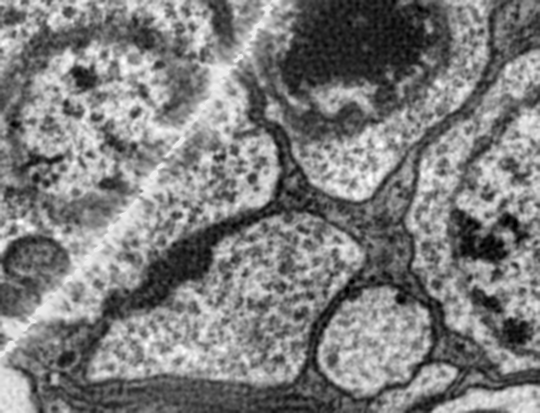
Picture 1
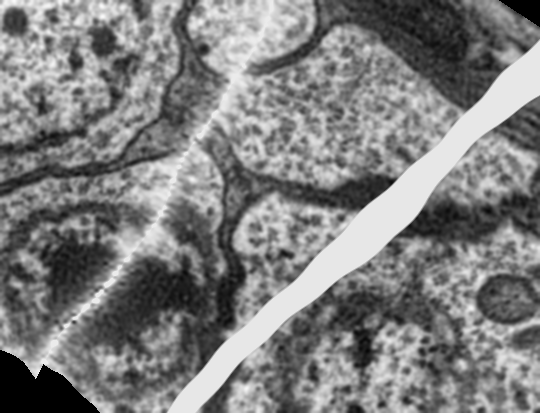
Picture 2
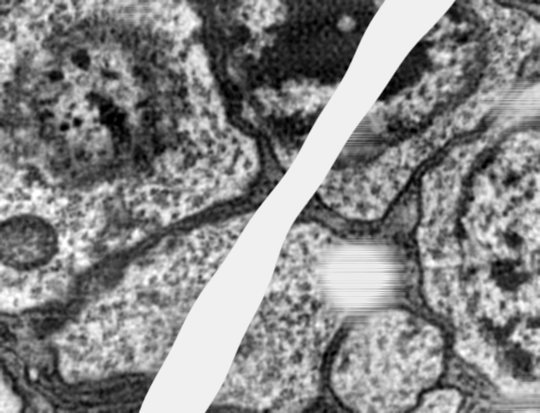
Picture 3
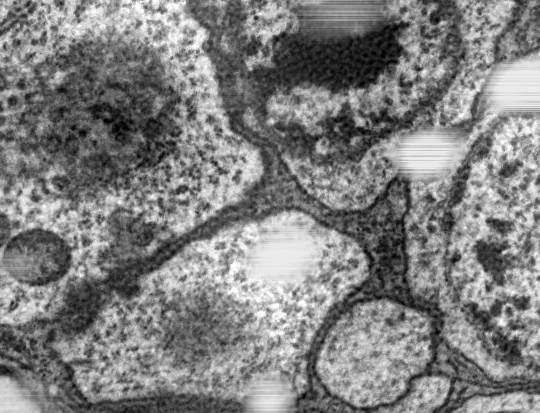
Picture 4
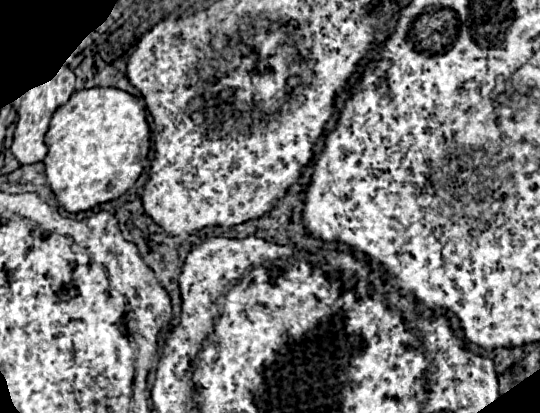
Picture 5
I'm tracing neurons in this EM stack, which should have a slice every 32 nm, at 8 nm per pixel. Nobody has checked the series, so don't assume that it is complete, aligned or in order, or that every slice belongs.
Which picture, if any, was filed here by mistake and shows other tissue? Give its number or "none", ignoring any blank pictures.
none

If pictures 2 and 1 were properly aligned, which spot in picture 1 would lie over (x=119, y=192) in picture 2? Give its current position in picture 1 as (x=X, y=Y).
(x=393, y=133)

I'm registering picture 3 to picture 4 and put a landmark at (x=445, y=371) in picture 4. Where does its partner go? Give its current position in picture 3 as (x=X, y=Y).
(x=457, y=387)

